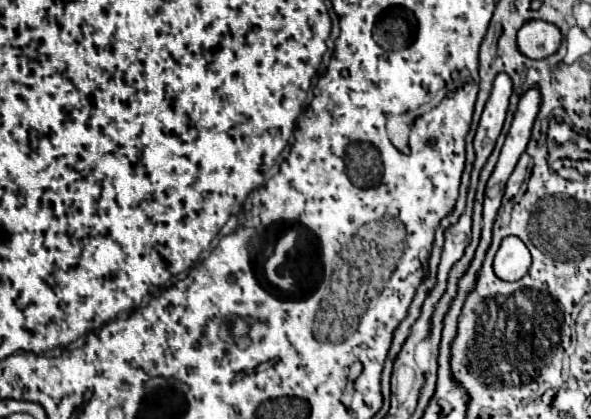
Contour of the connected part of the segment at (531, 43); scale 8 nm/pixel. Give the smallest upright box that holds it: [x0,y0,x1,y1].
[517,21,561,59]

